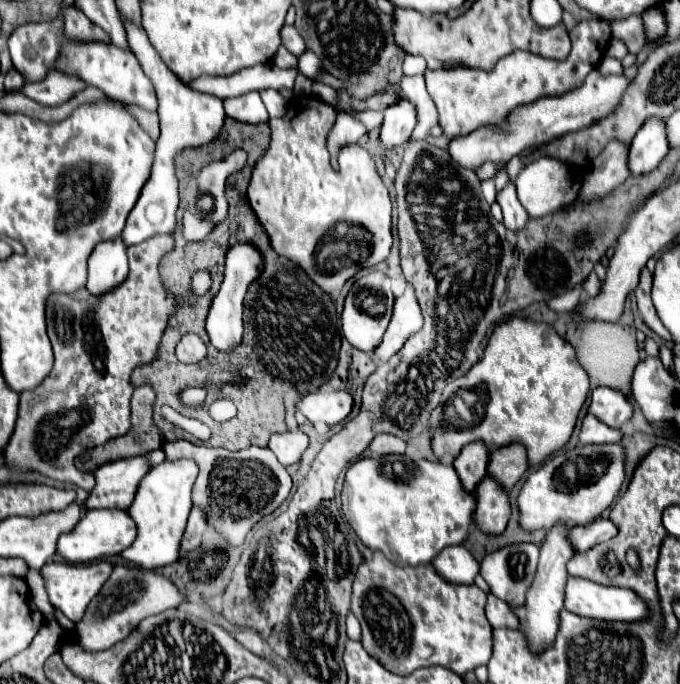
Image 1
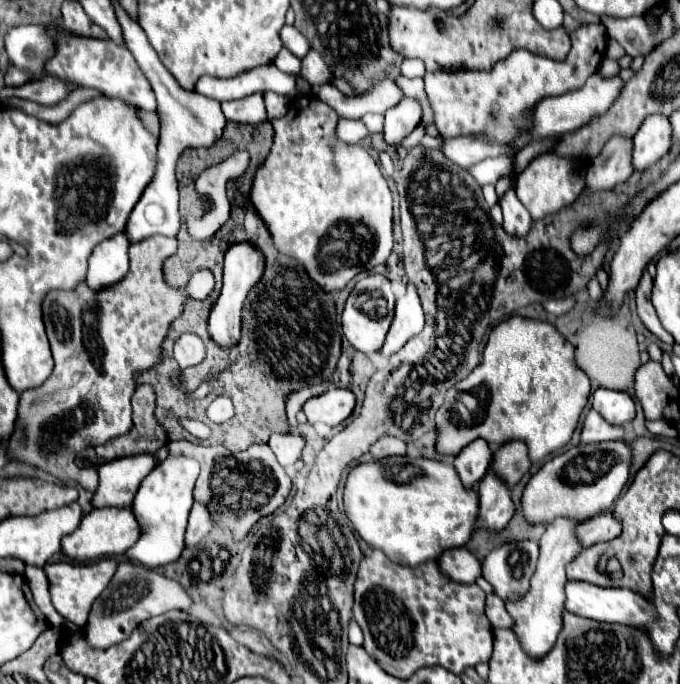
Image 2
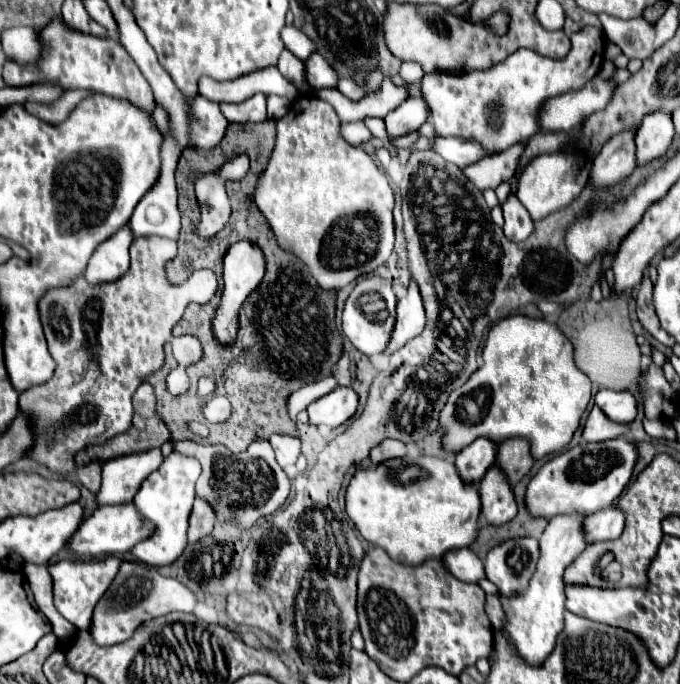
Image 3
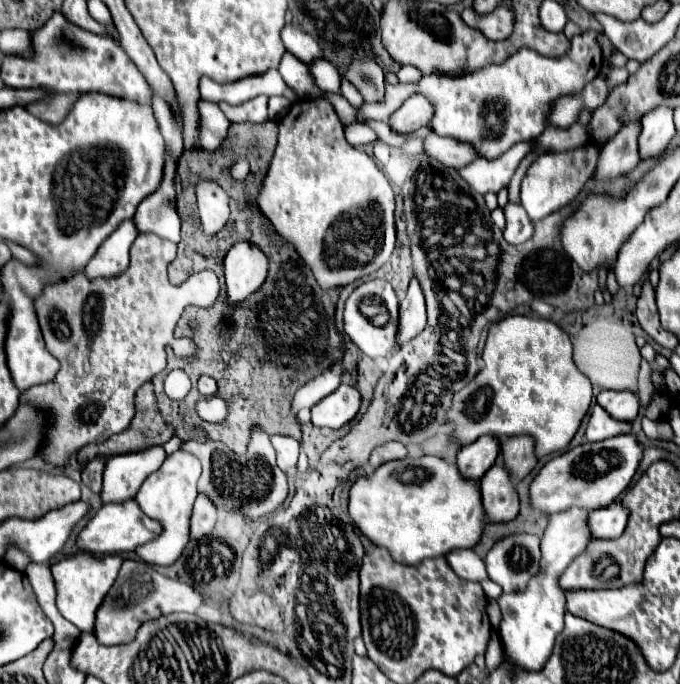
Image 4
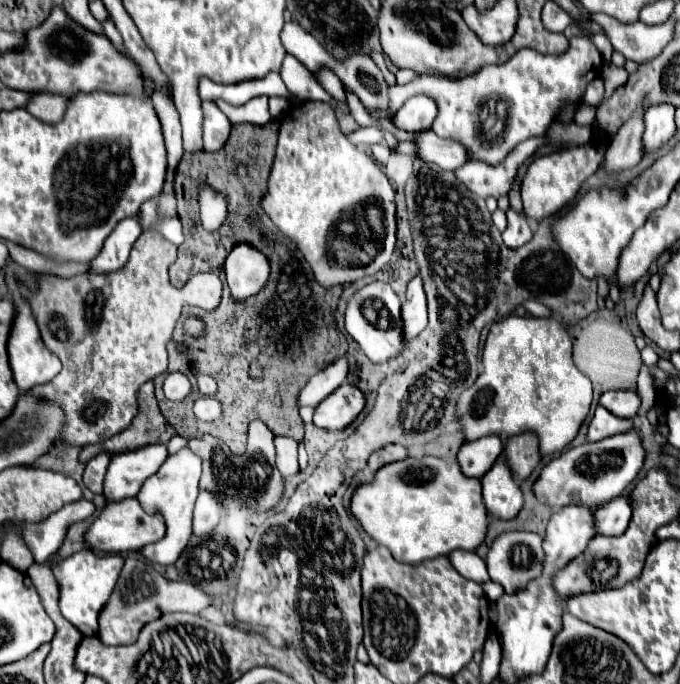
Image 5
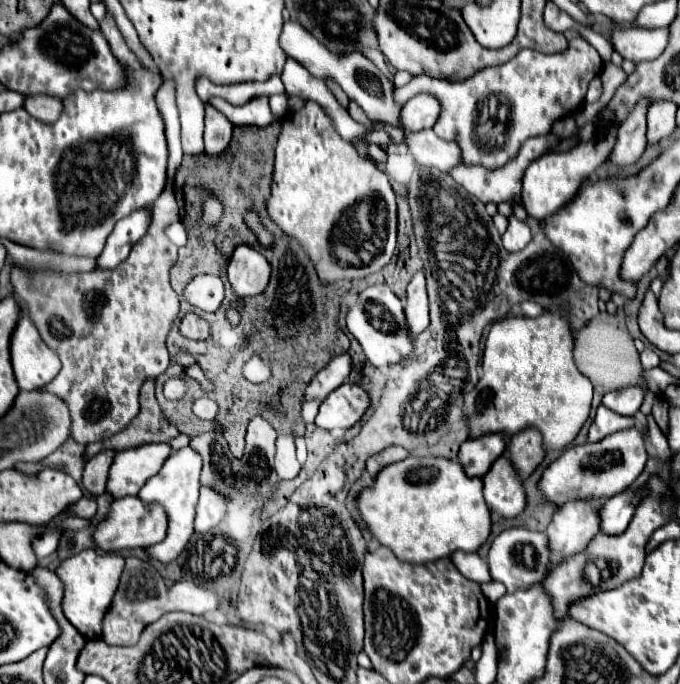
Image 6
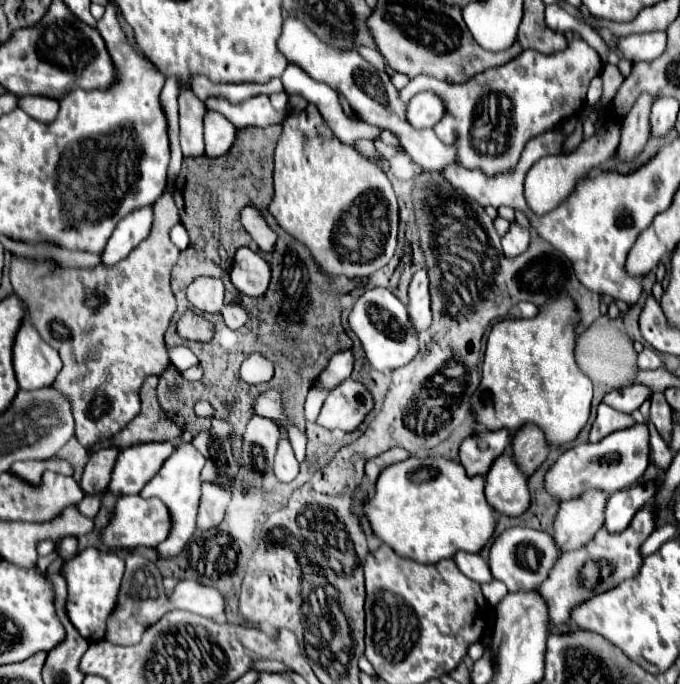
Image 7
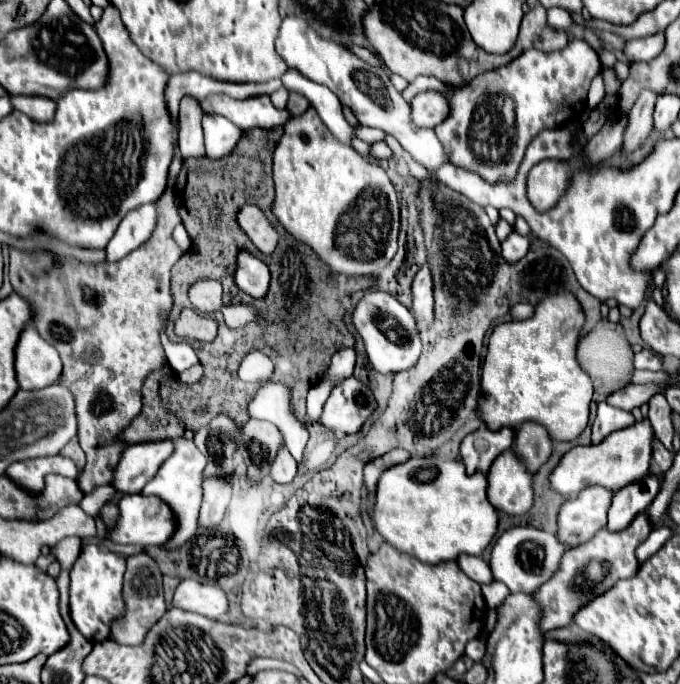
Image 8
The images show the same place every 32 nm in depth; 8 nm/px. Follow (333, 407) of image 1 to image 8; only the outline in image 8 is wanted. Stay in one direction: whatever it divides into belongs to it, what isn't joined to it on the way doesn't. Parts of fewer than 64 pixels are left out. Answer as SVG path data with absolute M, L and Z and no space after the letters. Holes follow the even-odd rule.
M350 376L342 380L332 390L330 398L324 404L324 412L320 416L320 424L330 430L338 430L344 434L356 434L364 422L376 410L374 394L366 384Z

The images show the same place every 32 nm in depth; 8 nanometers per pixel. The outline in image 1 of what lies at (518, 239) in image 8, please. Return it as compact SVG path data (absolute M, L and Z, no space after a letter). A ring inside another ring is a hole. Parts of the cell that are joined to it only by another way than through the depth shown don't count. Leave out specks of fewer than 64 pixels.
M510 182L502 192L498 192L498 200L496 200L504 212L504 226L508 230L524 230L528 224L528 212L524 210L524 206L520 204L518 196L516 196L516 188Z

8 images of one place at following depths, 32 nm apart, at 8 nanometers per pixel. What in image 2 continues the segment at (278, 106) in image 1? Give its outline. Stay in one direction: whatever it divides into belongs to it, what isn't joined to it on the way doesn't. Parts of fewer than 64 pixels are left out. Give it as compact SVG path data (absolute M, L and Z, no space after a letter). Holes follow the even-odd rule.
M264 94L264 100L266 100L266 108L268 108L268 120L274 120L274 118L280 118L284 116L284 112L288 112L288 104L290 100L280 96L280 94Z

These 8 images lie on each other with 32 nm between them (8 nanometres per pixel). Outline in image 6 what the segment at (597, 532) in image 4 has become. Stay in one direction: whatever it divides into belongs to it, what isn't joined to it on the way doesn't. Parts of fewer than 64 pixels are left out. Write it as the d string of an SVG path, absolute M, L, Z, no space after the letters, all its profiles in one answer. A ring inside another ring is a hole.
M630 488L606 500L602 508L602 530L606 534L622 534L636 510L636 506L648 496L648 488Z

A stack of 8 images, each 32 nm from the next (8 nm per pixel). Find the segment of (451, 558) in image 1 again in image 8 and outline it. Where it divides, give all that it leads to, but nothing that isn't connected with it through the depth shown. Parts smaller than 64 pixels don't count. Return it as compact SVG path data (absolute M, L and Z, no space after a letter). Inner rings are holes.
M462 554L458 558L458 566L464 568L464 574L470 576L478 584L490 584L494 580L494 576L490 572L490 566L480 556L466 556L466 554Z

